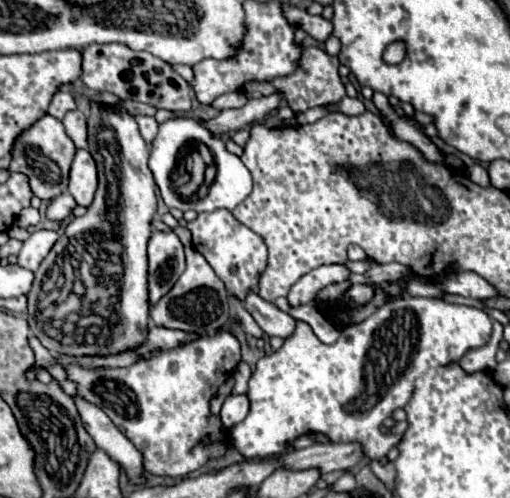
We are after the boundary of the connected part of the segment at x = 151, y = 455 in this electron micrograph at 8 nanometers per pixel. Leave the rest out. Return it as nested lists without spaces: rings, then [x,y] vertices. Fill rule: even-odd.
[[[220,331],[216,335],[202,335],[198,341],[176,347],[174,351],[164,351],[154,355],[148,361],[138,361],[128,369],[102,369],[102,371],[86,371],[84,367],[66,367],[70,379],[78,383],[78,391],[90,399],[90,403],[102,407],[112,423],[134,443],[134,447],[142,453],[144,469],[152,475],[166,477],[184,477],[196,469],[200,469],[206,461],[218,459],[232,449],[230,431],[220,421],[220,415],[210,411],[210,399],[214,391],[234,373],[240,363],[240,343],[228,333]]]

